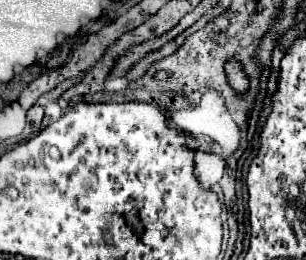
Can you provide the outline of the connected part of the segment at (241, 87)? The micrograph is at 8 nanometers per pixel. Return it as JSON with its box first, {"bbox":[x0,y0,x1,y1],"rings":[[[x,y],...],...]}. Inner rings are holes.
{"bbox":[224,58,250,96],"rings":[[[228,58],[224,68],[226,68],[226,78],[228,78],[228,84],[232,86],[232,90],[240,96],[246,94],[248,88],[250,88],[250,82],[248,82],[248,76],[244,74],[244,70],[242,70],[242,64],[236,58]]]}

